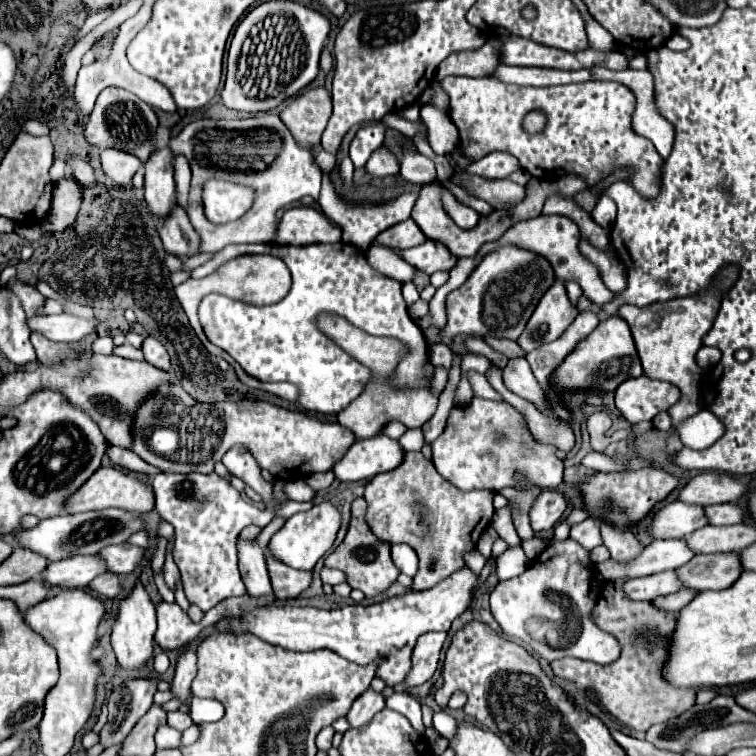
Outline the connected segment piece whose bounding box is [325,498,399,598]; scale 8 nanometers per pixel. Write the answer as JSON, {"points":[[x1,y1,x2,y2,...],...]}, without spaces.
{"points":[[357,498,351,504,351,522,349,522,349,530,345,540,325,558,327,568,337,568,343,570,347,576,347,582,351,588,359,588,367,598,377,596,379,592,387,590,391,586,391,582,397,580,399,570,395,568,393,560,391,560,391,544,387,542,379,542,379,538,375,538,375,534,371,534,367,522,365,522,365,500]]}

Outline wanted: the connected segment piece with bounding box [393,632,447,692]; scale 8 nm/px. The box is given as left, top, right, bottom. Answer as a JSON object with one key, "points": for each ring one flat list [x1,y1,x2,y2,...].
{"points":[[431,632,419,638,415,644,415,654,411,656,411,674,407,674,407,682,403,682,403,686,393,686,395,692,407,692,415,686,413,682,427,682,435,674,445,636,445,632]]}

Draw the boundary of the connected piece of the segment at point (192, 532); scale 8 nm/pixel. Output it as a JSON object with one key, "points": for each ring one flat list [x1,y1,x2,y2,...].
{"points":[[159,472,151,486,155,494,155,510,175,528,173,558,181,572,187,600,195,602,205,612,227,596,245,594,245,586,237,568,235,540,239,532,251,524,265,528,273,520,275,508,255,508,241,498,241,494,231,486,227,478,215,472]]}

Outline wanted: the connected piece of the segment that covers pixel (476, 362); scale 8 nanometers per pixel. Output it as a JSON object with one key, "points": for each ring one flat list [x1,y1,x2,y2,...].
{"points":[[467,352,467,354,463,356,461,370,463,370,463,372,467,372,467,370,475,370,475,372,485,374,485,372,487,372,491,366,493,366,493,364,489,362,489,358,479,356,479,354,471,354,471,352]]}

